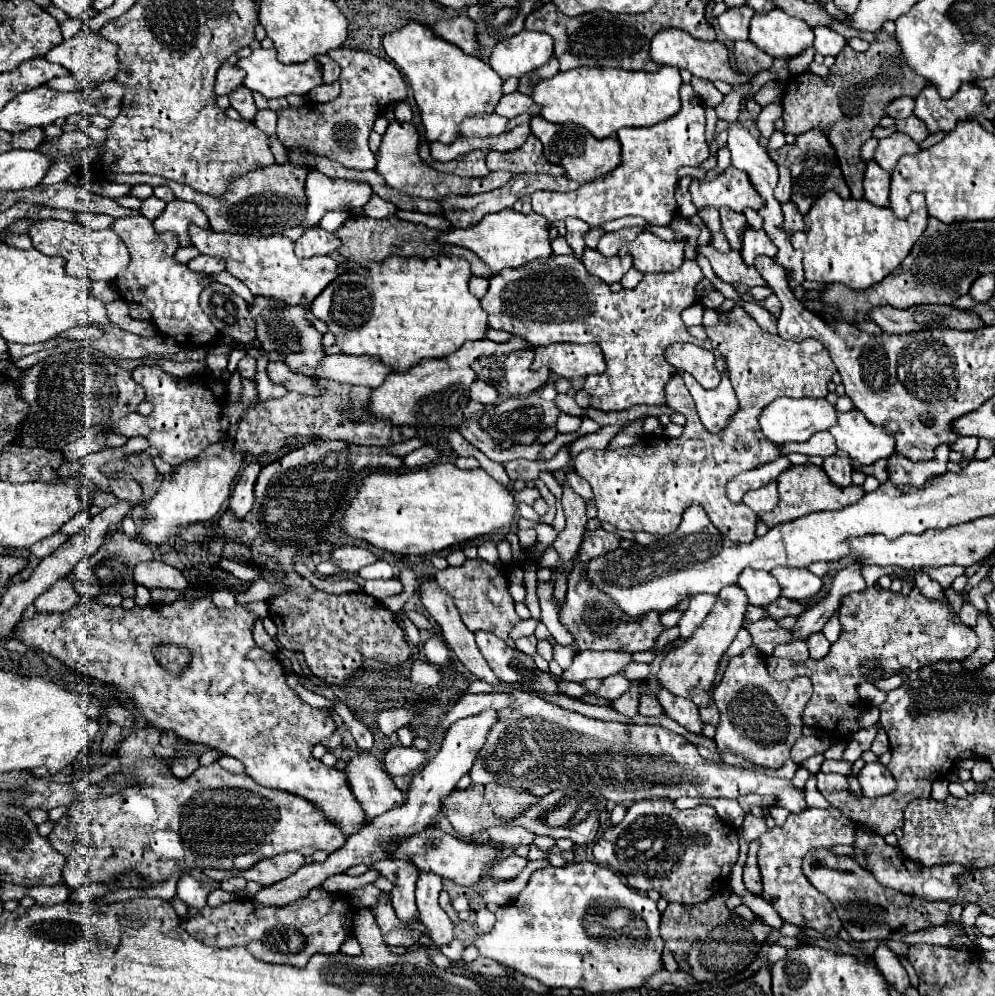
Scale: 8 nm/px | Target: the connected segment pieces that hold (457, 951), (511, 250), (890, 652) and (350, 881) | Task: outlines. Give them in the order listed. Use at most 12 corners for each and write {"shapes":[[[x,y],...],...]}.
{"shapes":[[[454,939],[442,947],[448,959],[458,961],[464,951],[464,943]],[[534,211],[488,213],[438,233],[498,275],[552,255],[548,221]],[[878,583],[850,593],[824,659],[770,655],[808,675],[804,723],[844,737],[860,681],[960,661],[978,645],[948,599]],[[370,869],[360,877],[342,873],[322,887],[332,893],[348,893],[374,883],[380,871]]]}

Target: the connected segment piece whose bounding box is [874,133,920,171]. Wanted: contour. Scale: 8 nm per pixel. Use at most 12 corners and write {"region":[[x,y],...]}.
{"region":[[892,133],[878,141],[874,161],[892,171],[898,157],[920,151],[908,135]]}

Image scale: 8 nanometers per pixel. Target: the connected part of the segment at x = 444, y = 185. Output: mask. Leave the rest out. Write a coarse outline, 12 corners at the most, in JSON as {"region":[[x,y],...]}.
{"region":[[392,121],[376,171],[390,189],[442,201],[502,187],[512,173],[484,179],[440,173],[422,163],[418,131]]}

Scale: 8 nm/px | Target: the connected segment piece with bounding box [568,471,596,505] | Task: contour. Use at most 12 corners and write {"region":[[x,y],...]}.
{"region":[[574,471],[568,473],[572,489],[584,497],[586,503],[594,503],[594,493],[588,481]]}

